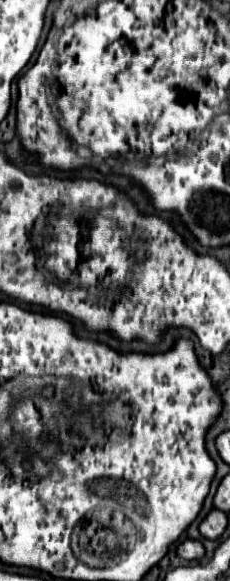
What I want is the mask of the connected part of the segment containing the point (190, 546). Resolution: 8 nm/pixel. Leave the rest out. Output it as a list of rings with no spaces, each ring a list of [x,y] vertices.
[[[192,539],[184,541],[184,543],[178,547],[178,557],[188,559],[188,561],[192,561],[192,559],[202,559],[204,553],[206,553],[206,551],[204,551],[204,545],[202,545],[200,541],[192,541]]]

